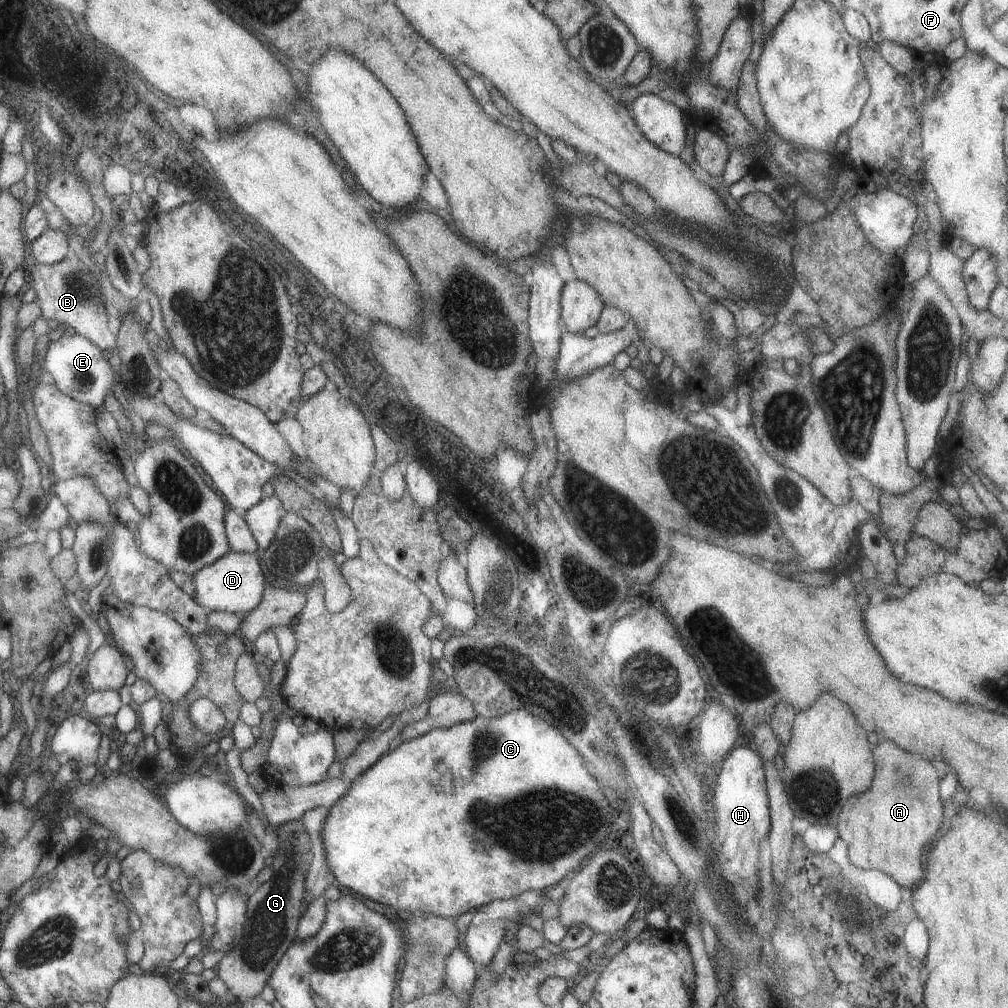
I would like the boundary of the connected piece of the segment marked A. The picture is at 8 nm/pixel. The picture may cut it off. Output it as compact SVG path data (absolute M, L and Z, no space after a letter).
M881 740L873 748L875 762L871 788L849 797L837 824L838 838L847 848L848 861L859 870L875 869L888 874L900 887L913 889L924 875L921 852L937 834L941 802L937 772L923 758L899 750L893 742Z

